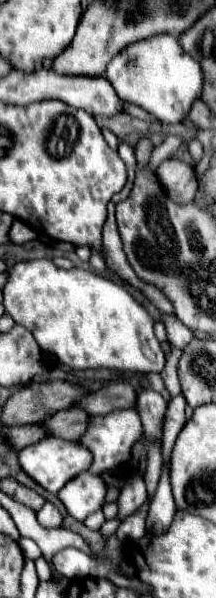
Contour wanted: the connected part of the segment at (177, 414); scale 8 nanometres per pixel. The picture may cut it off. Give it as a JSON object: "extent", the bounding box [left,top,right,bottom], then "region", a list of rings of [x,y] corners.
{"extent":[162,394,186,464],"region":[[[178,394],[174,398],[174,402],[170,402],[170,410],[168,410],[168,416],[166,416],[164,438],[162,438],[162,460],[164,460],[164,464],[168,464],[170,452],[172,452],[172,446],[174,446],[174,440],[176,440],[178,432],[182,430],[182,426],[186,422],[184,420],[184,408],[186,408],[184,394]]]}

